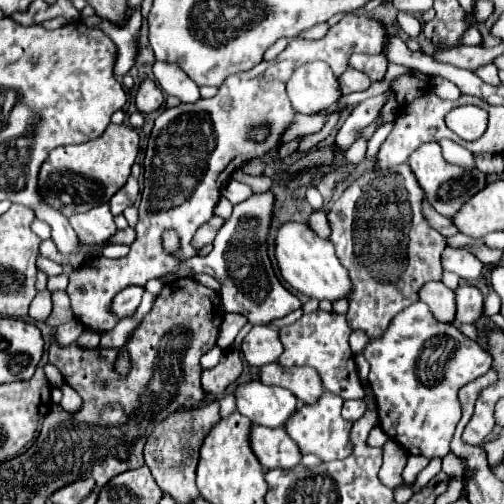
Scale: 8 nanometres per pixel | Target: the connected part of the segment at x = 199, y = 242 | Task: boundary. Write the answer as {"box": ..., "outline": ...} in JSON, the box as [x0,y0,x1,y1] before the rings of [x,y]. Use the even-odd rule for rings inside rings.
{"box":[192,215,224,249],"outline":[[[214,215],[214,219],[212,219],[210,223],[202,225],[202,227],[196,231],[196,235],[194,235],[194,239],[192,239],[194,247],[196,247],[196,249],[202,249],[204,245],[212,243],[212,241],[214,241],[214,237],[216,237],[216,233],[220,231],[220,227],[222,227],[222,225],[224,225],[224,219]]]}

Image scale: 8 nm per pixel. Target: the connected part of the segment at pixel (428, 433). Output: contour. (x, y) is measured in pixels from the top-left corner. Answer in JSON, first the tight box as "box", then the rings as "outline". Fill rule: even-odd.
{"box":[364,301,492,457],"outline":[[[418,301],[406,309],[402,309],[392,321],[390,327],[378,339],[370,339],[364,347],[364,357],[370,363],[368,381],[376,395],[376,409],[380,427],[384,433],[396,441],[408,455],[424,455],[424,457],[444,457],[450,453],[450,441],[454,429],[460,421],[460,399],[458,391],[466,383],[478,379],[488,373],[492,367],[490,353],[476,341],[468,339],[458,325],[440,323],[434,319],[432,311],[426,303]]]}

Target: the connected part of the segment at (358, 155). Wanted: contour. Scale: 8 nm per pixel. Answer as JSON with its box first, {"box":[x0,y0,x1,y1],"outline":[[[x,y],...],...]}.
{"box":[344,137,368,167],"outline":[[[360,137],[346,153],[344,153],[344,157],[348,159],[348,163],[354,167],[354,165],[358,165],[362,159],[364,159],[364,155],[366,155],[366,145],[368,145],[368,139],[364,139],[364,137]]]}

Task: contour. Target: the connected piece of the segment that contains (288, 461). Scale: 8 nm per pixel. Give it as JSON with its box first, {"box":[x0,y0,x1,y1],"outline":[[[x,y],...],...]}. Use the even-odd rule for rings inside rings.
{"box":[252,427,302,469],"outline":[[[252,427],[252,449],[264,469],[290,469],[300,465],[302,453],[298,445],[288,437],[286,429],[270,427]]]}

